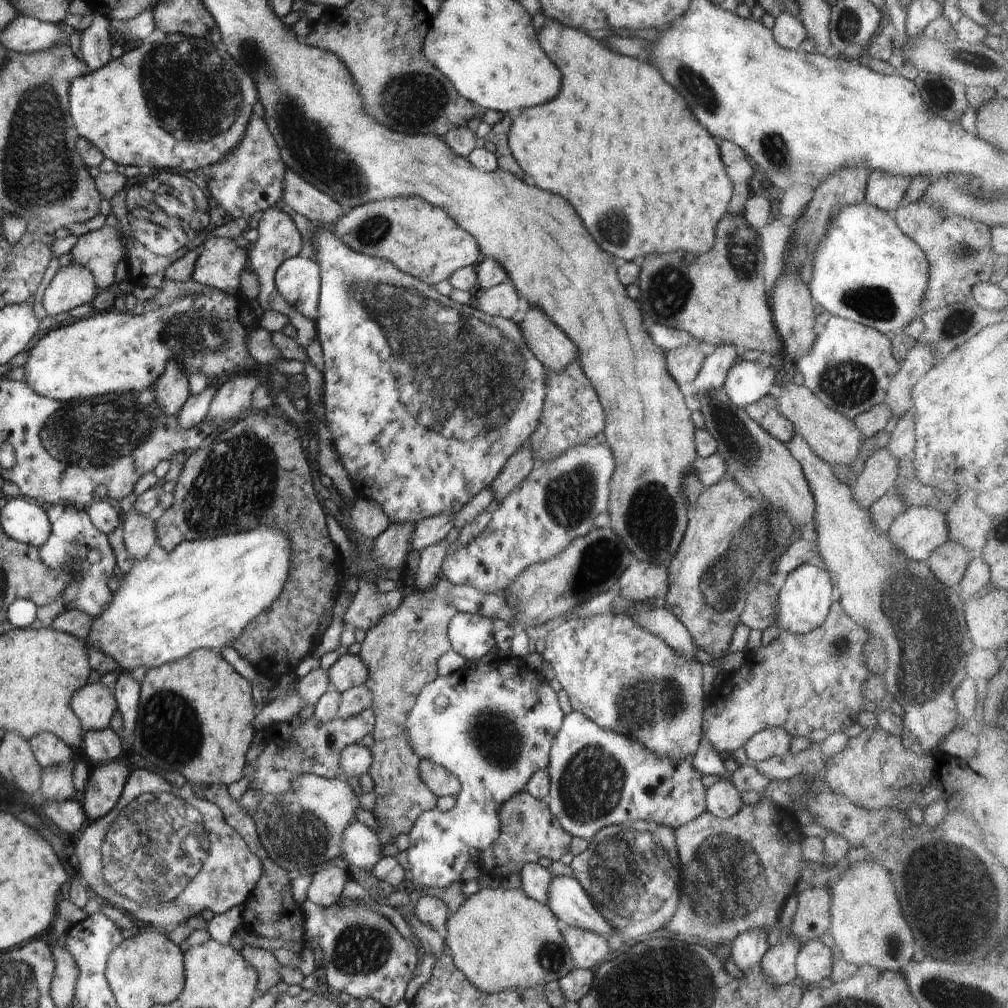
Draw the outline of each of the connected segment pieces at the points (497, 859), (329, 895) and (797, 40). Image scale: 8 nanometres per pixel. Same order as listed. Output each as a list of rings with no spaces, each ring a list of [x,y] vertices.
[[[528,792],[513,794],[503,806],[498,808],[500,818],[500,836],[479,858],[480,870],[487,877],[500,878],[509,872],[520,873],[524,865],[537,863],[540,858],[560,860],[571,847],[573,836],[568,834],[556,816],[550,812],[548,803],[534,798]]]
[[[341,863],[327,864],[312,876],[307,899],[322,907],[338,904],[347,879],[348,875]]]
[[[782,12],[776,17],[772,34],[776,44],[790,50],[799,51],[802,44],[809,37],[799,16]]]

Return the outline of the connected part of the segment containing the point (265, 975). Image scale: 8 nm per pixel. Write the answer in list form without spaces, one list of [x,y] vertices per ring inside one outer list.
[[[248,944],[243,946],[240,954],[258,972],[258,993],[264,994],[264,992],[275,990],[276,984],[281,981],[280,971],[283,966],[274,954],[264,948]]]

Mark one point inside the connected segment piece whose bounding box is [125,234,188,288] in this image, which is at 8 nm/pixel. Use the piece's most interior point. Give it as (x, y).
(147, 268)

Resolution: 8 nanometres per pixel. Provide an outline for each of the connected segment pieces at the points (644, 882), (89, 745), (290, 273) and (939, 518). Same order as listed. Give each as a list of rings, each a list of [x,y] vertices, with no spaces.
[[[646,820],[630,821],[621,825],[601,828],[589,841],[588,848],[575,856],[570,864],[572,874],[582,885],[592,900],[596,910],[606,918],[614,933],[636,938],[654,932],[668,918],[674,916],[676,900],[680,896],[680,858],[676,848],[674,829],[670,826],[646,822]]]
[[[112,728],[87,730],[83,736],[80,754],[88,762],[104,764],[118,759],[122,750],[121,737]]]
[[[299,255],[284,260],[275,272],[275,287],[280,296],[313,323],[318,318],[320,283],[317,261]]]
[[[911,506],[892,522],[890,540],[910,560],[925,562],[938,546],[948,541],[946,513],[930,506]]]

